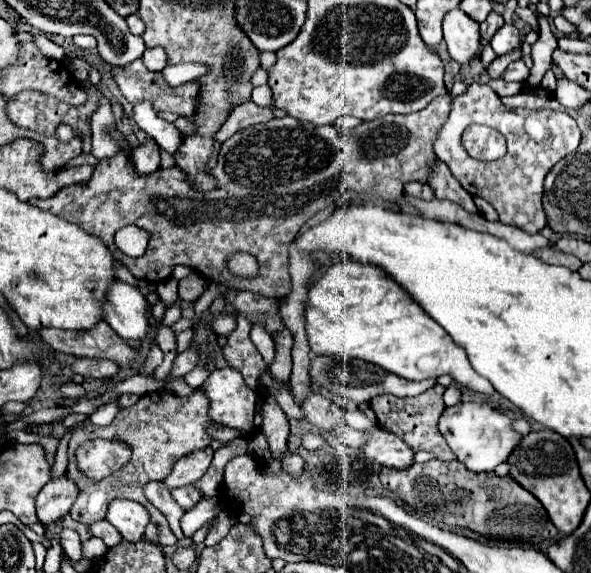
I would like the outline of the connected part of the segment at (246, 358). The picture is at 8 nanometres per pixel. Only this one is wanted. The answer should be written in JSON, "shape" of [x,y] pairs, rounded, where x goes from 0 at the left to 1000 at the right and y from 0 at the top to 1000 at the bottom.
{"shape":[[[406,548],[399,551],[399,565],[403,565],[399,576],[386,586],[386,597],[379,604],[379,625],[382,625],[386,639],[399,642],[409,653],[409,660],[416,663],[416,670],[426,681],[437,681],[433,667],[450,635],[423,593],[426,565]]]}

